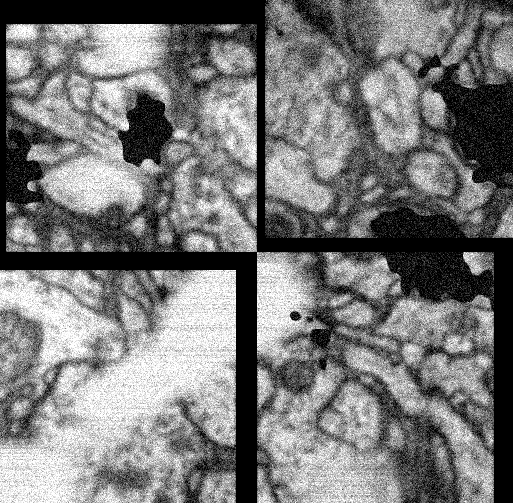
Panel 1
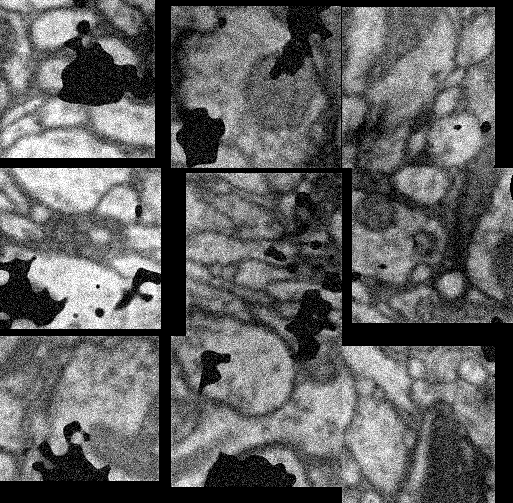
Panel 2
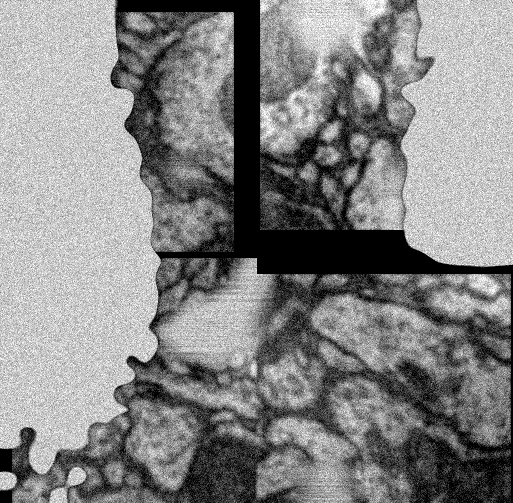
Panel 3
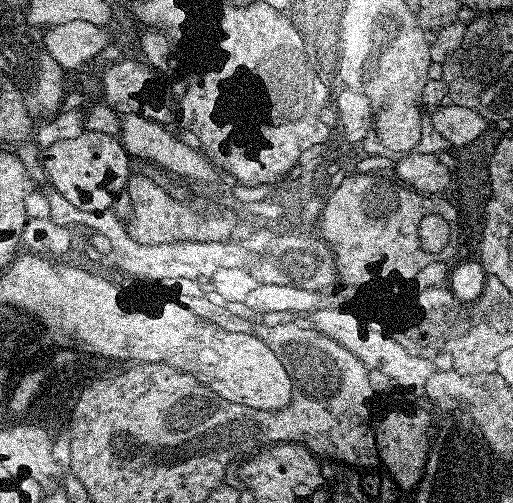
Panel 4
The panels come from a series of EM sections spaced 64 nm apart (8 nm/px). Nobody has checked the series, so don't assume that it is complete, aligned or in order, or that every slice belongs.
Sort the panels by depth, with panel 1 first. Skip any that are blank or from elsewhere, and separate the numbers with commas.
1, 2, 4, 3

